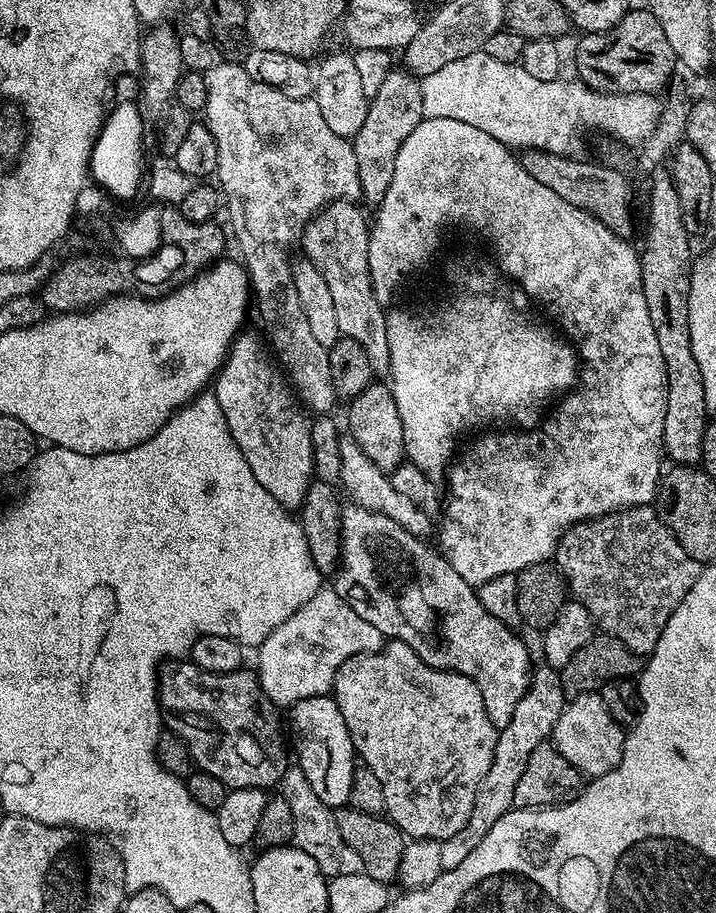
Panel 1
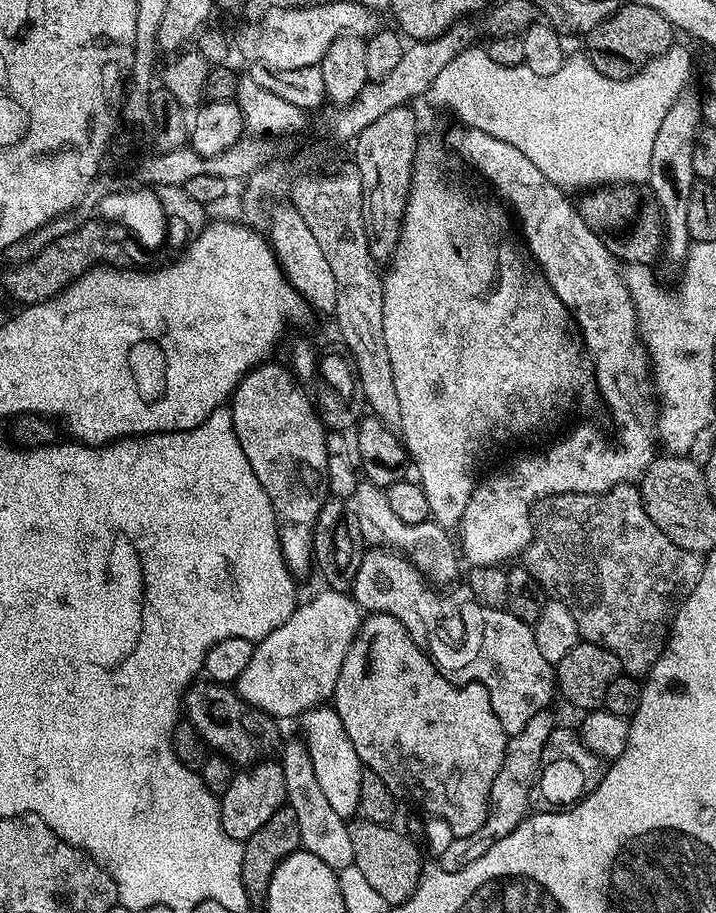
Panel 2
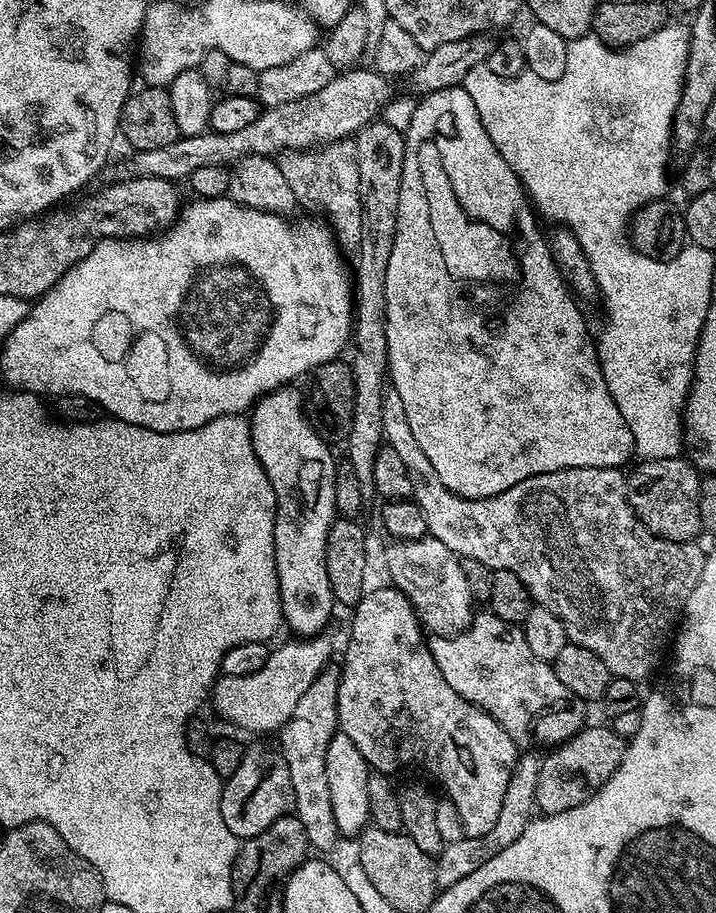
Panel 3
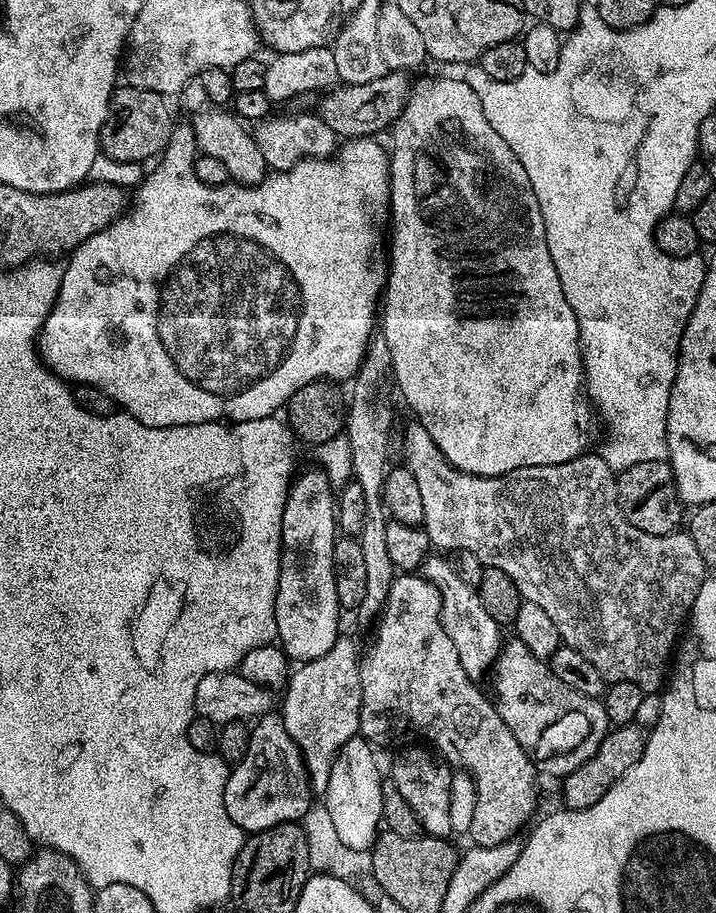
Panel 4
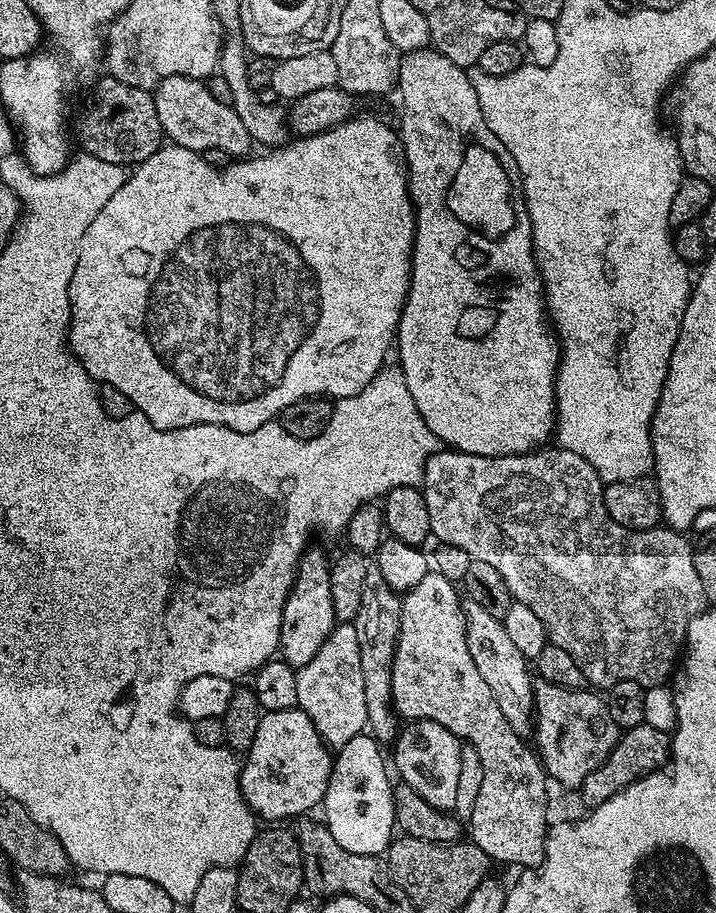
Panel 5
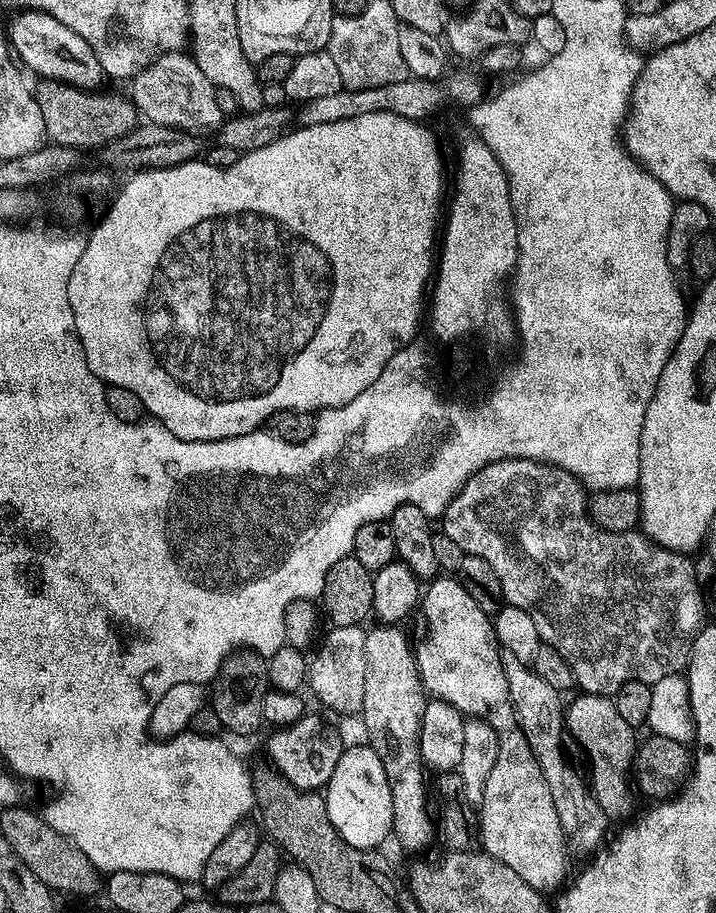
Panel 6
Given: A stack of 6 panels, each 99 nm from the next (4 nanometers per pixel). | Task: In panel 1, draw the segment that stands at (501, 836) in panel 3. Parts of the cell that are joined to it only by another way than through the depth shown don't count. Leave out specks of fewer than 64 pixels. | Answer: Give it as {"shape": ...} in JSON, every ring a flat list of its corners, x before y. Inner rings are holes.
{"shape":[[547,666,537,667,533,671,526,694,522,694,518,706,514,708,514,714,510,714,510,722,506,722,506,726,499,729,492,765,490,770,486,770,486,778,482,778,482,786,478,786,474,810,470,810,466,826,462,826,458,834,442,843,442,866,445,870,458,866,458,862,463,862,470,855,470,850,474,850,474,846,478,846,478,842,486,838,490,826,494,826,494,822,498,822,502,814,512,811,514,790,526,771,526,762,530,762,530,754,534,754,534,750,538,750,538,746,551,737,565,703,566,693,560,681,559,671]]}

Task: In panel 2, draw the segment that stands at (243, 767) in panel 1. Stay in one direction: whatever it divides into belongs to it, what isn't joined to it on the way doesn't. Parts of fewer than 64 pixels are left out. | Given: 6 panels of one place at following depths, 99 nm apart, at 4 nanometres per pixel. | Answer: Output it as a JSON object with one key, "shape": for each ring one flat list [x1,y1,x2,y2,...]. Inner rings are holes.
{"shape":[[211,682,200,683,193,683,192,687,184,693,182,712,186,720,193,724,194,729,197,730,213,753,225,756,236,766,251,766,257,763,265,754,271,753,268,751,276,744,276,727,278,727,277,721,273,717,247,704,237,694,235,687,227,684,213,684]]}

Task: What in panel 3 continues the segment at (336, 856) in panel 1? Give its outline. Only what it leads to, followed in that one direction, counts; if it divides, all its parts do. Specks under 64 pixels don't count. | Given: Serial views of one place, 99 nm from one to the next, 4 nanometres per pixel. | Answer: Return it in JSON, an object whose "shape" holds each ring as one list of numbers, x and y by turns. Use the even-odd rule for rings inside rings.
{"shape":[[326,670,322,673,310,690,302,694,298,706,294,706,294,714,290,714,278,732,278,747,286,758,290,782,294,786,294,814,302,822,306,838,313,849,332,848,340,836,334,822,334,802,330,802,330,782,326,782,326,746,330,746,330,738,336,736,340,722,339,686,339,671]]}

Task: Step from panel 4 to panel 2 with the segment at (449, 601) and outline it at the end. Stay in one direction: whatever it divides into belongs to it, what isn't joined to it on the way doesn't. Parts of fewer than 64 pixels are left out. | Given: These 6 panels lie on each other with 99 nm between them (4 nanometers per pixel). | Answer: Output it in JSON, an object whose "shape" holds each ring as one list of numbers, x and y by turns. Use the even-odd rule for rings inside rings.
{"shape":[[361,482,356,487,351,501,354,514,358,518,358,526,362,530,365,541,372,546,394,546,395,551,408,557,408,561,418,569,433,585,448,586,460,572,461,557,457,545,450,537,449,529,443,528,435,520,426,522,402,522,394,510,390,510,390,502,384,489,367,482],[457,556,457,557,456,557],[449,583,449,584,448,584],[444,584,444,585,440,585]]}

